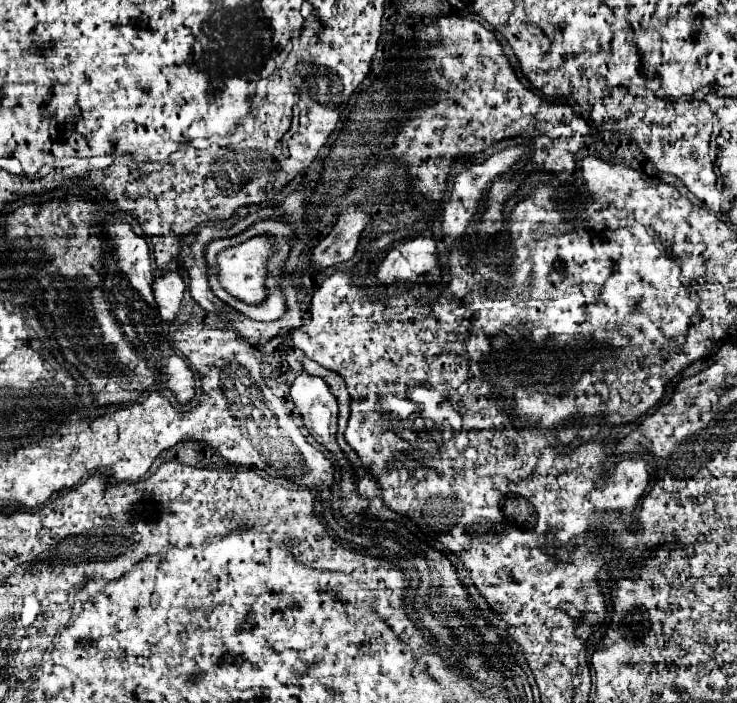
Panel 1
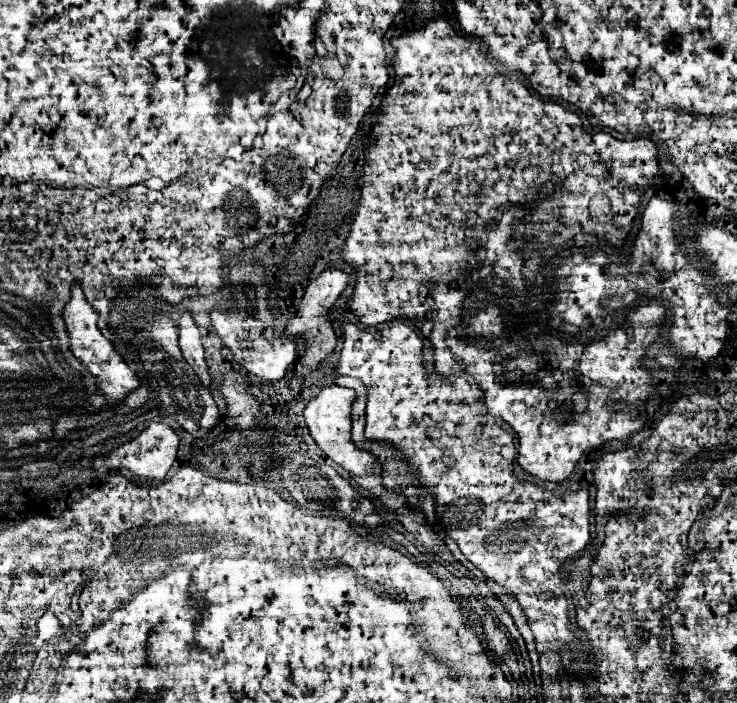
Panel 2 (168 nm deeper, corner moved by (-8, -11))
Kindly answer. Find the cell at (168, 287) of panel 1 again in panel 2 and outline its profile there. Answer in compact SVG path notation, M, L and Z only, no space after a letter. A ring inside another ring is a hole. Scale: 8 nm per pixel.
M189 310L179 312L177 326L179 326L179 348L183 352L183 358L191 364L191 368L201 378L201 382L205 386L209 386L211 376L209 376L207 364L205 364L203 346L201 346L201 340L199 340L199 330L197 330L197 326L195 326Z

